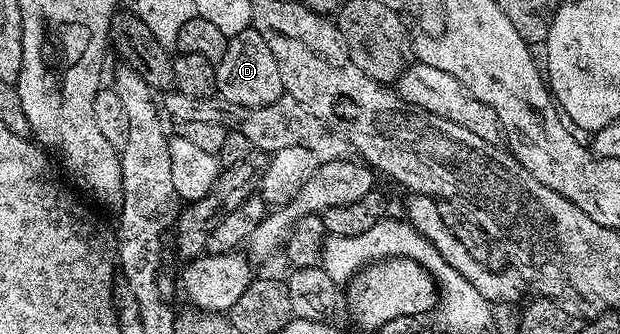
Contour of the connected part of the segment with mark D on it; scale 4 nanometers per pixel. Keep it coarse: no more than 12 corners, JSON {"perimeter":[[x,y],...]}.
{"perimeter":[[256,29],[229,37],[215,92],[238,107],[285,96],[278,59]]}

